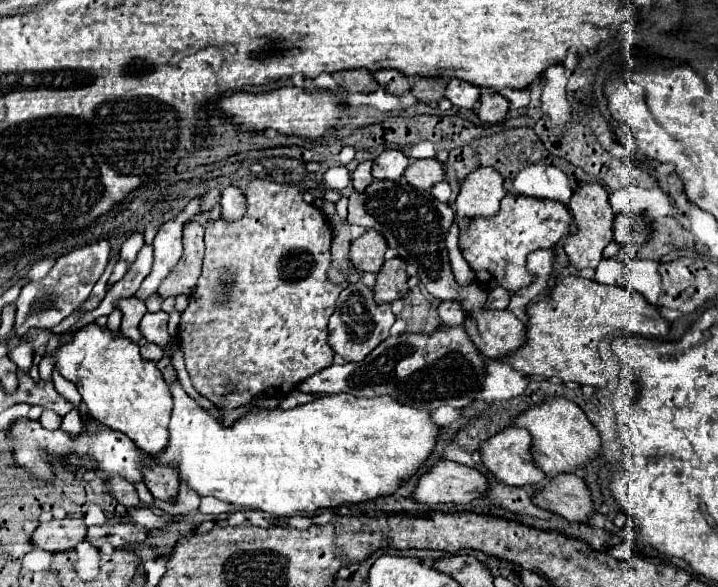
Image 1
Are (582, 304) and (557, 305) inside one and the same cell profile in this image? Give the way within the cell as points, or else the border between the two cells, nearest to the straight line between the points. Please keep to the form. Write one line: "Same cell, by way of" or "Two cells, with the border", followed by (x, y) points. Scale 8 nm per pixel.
Same cell, by way of (571, 311)

